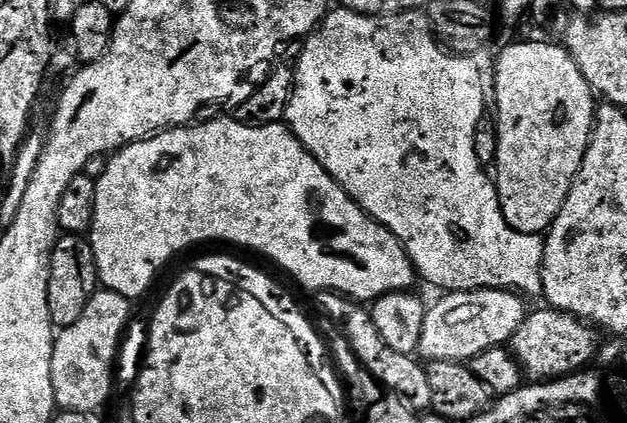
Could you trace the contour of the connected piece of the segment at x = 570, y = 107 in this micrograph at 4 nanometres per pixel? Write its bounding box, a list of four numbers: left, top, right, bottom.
[495,42,595,235]

